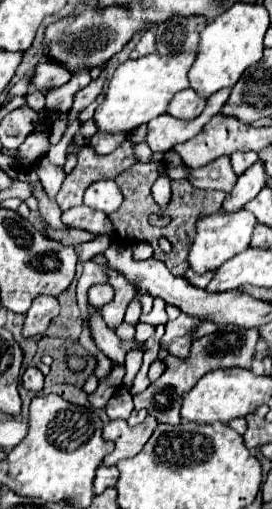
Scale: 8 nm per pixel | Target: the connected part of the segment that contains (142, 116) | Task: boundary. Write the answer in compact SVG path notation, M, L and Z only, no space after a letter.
M147 54L139 60L123 62L109 80L105 100L93 114L97 130L103 134L129 134L137 126L147 124L151 118L163 114L167 110L167 102L171 102L177 92L187 88L187 70L193 62L195 54L177 54L177 58Z

